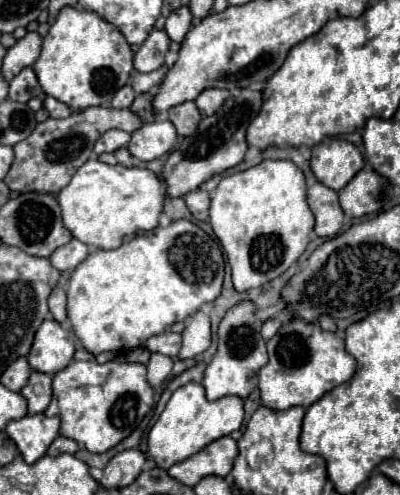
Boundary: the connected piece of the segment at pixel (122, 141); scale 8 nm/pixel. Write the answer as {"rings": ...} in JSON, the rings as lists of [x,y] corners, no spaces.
{"rings":[[[110,129],[110,131],[106,131],[106,133],[96,141],[94,153],[96,153],[96,155],[106,153],[106,151],[112,153],[112,151],[116,151],[116,149],[120,149],[120,147],[126,147],[128,141],[130,141],[130,133],[120,131],[120,129]]]}

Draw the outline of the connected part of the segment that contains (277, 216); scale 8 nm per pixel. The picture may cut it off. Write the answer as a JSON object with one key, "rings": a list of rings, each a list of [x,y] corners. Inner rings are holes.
{"rings":[[[266,159],[246,171],[224,177],[216,191],[212,193],[210,203],[210,225],[214,235],[220,239],[228,263],[232,267],[232,281],[236,291],[246,291],[252,287],[260,287],[276,277],[280,277],[298,257],[306,251],[310,241],[310,233],[314,229],[314,217],[306,203],[306,179],[300,167],[292,161],[284,159]]]}

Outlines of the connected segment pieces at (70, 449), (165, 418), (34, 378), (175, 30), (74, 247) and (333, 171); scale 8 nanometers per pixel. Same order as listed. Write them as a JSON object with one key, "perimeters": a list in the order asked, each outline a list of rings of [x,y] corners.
{"perimeters":[[[[56,437],[54,441],[52,441],[52,445],[48,447],[48,455],[50,457],[56,457],[56,455],[60,455],[60,453],[76,453],[80,447],[78,447],[78,443],[74,441],[74,439],[68,439],[68,437]]],[[[194,381],[186,383],[174,391],[170,401],[166,403],[166,409],[150,429],[148,455],[156,459],[156,465],[160,469],[168,469],[174,463],[180,463],[190,455],[198,453],[208,443],[240,429],[242,419],[244,419],[244,401],[238,395],[228,395],[216,401],[208,401],[202,383],[194,383]]],[[[32,371],[28,383],[20,391],[28,399],[28,413],[42,413],[52,399],[52,375]]],[[[180,7],[180,9],[172,11],[166,19],[166,33],[176,43],[184,41],[190,27],[192,27],[192,13],[188,7]]],[[[72,239],[68,245],[62,245],[60,249],[54,251],[50,255],[50,261],[58,271],[72,271],[76,265],[80,265],[88,257],[88,253],[90,249],[86,243]]],[[[326,137],[320,145],[314,145],[310,165],[320,183],[340,191],[366,165],[366,159],[354,143]]]]}

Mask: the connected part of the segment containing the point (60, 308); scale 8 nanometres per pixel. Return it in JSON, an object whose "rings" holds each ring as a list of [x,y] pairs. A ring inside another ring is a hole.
{"rings":[[[56,287],[48,299],[48,305],[50,305],[50,313],[52,317],[62,323],[66,319],[66,291]]]}

